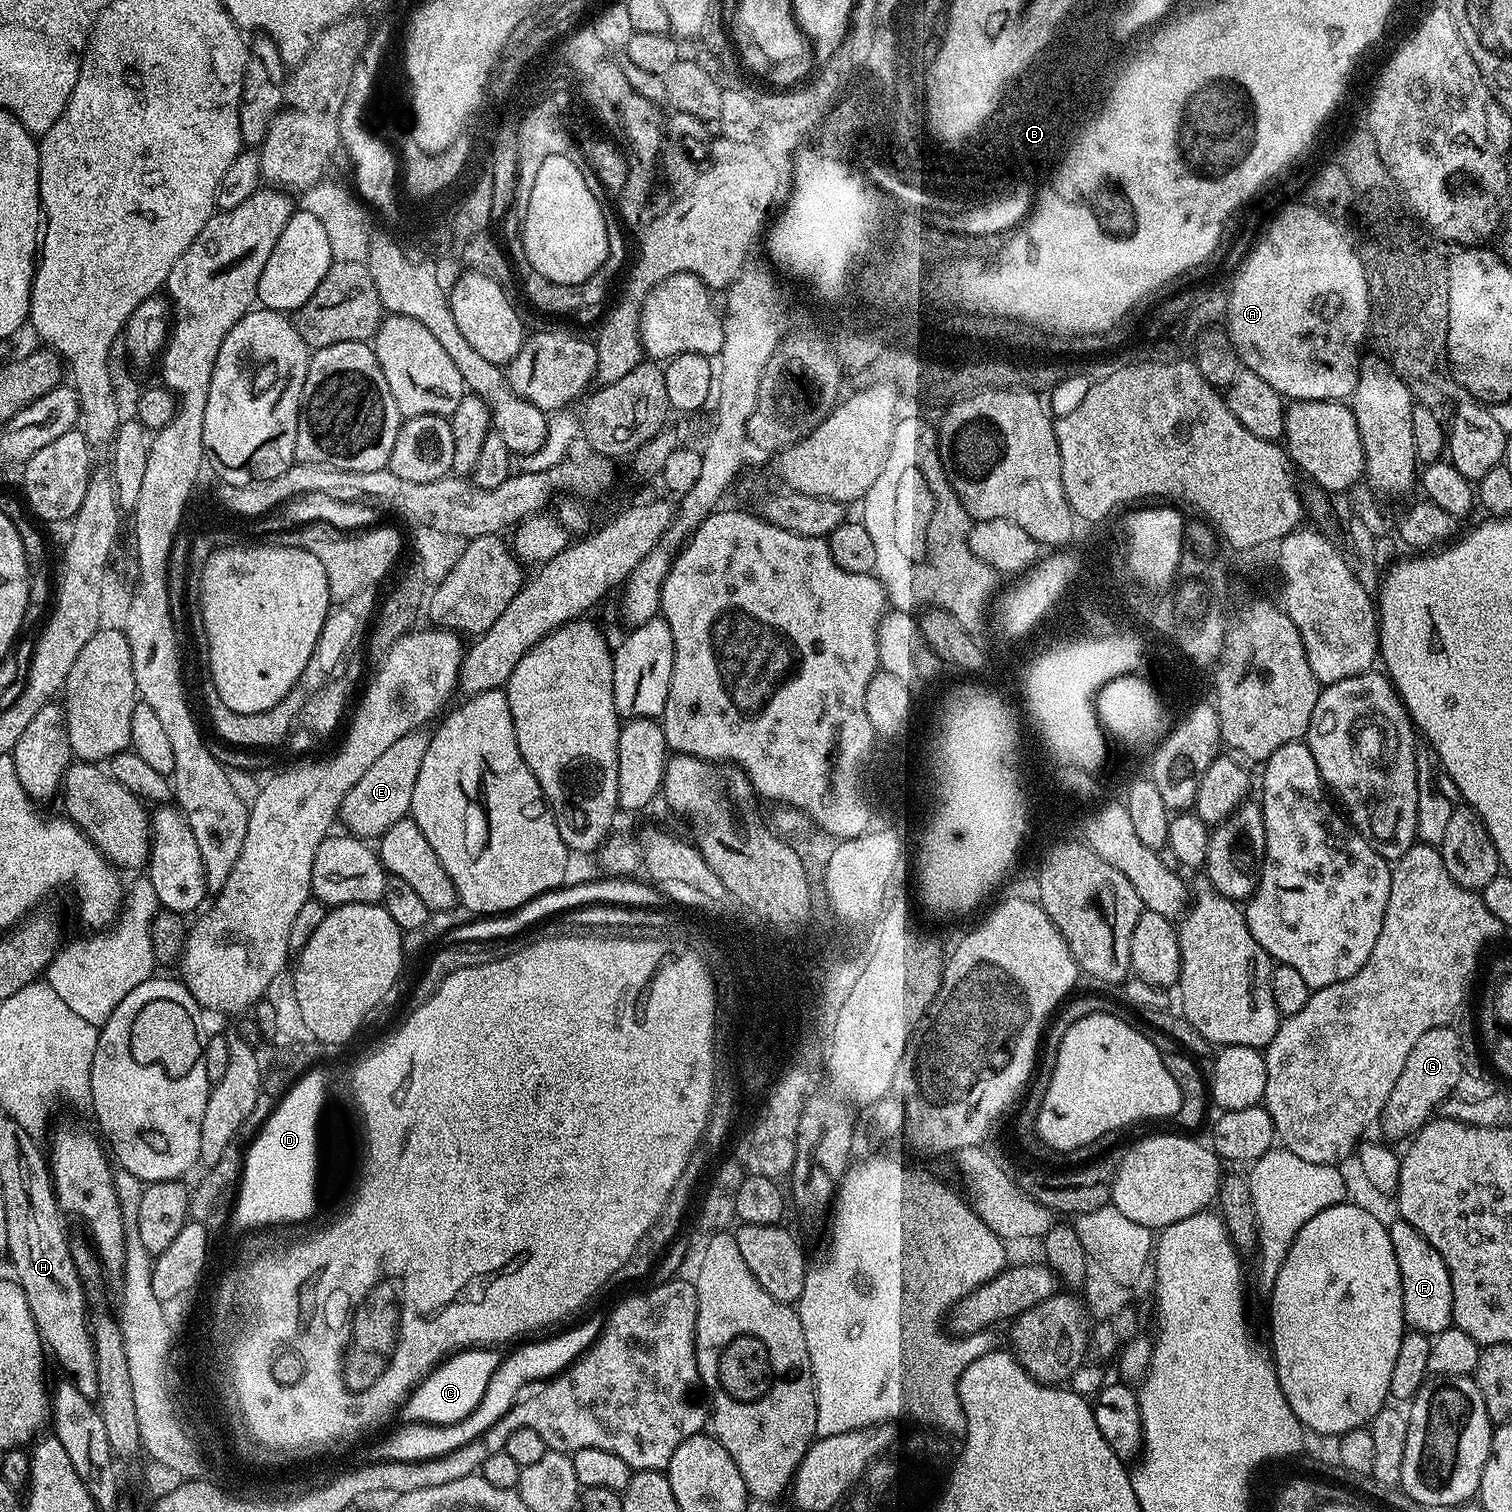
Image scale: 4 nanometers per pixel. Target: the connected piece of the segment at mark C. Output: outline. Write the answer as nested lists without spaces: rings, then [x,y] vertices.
[[[472,1346],[449,1355],[408,1393],[402,1405],[403,1419],[409,1424],[453,1424],[466,1418],[482,1402],[486,1386],[490,1386],[490,1378],[498,1370],[502,1356],[496,1352],[492,1346]]]

